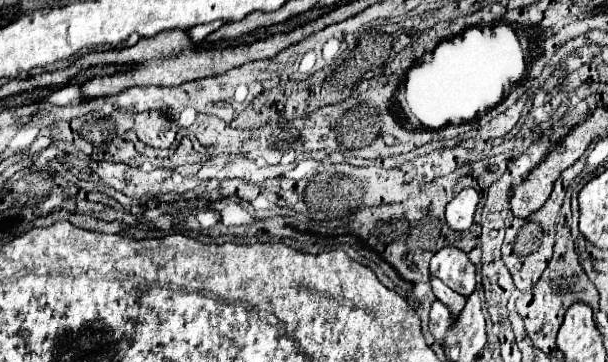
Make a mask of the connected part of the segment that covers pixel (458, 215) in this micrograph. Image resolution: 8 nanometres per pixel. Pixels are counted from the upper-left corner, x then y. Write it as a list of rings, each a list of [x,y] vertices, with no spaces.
[[[463,189],[459,195],[453,197],[453,201],[447,205],[447,223],[449,227],[467,229],[473,223],[473,213],[477,207],[479,195],[475,189]]]

